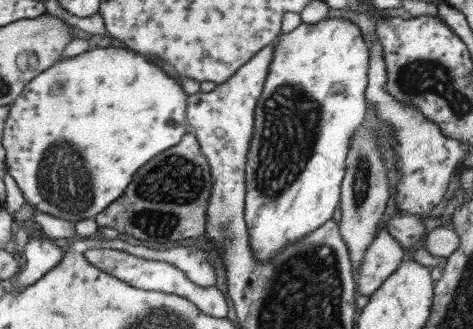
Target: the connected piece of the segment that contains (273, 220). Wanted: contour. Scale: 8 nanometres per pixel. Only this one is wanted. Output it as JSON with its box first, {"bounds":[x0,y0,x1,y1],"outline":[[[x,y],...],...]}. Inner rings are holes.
{"bounds":[246,18,368,262],"outline":[[[327,18],[315,24],[300,23],[293,31],[282,33],[274,41],[274,60],[270,66],[270,74],[267,77],[262,97],[257,103],[255,114],[255,133],[251,141],[251,149],[247,155],[247,197],[246,197],[246,219],[250,225],[251,244],[255,252],[255,258],[259,262],[271,262],[279,252],[287,250],[291,243],[297,243],[299,239],[305,238],[311,231],[317,230],[323,223],[329,221],[339,199],[339,184],[341,176],[346,174],[346,157],[349,155],[351,137],[353,131],[359,129],[363,124],[365,116],[364,89],[366,88],[368,71],[368,52],[365,42],[359,33],[357,26],[347,19]]]}

